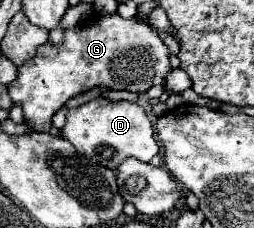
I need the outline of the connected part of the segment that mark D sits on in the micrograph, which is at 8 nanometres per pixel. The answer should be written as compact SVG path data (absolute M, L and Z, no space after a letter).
M96 98L78 108L70 108L66 114L66 124L62 128L62 136L72 142L72 146L80 154L110 170L116 170L118 164L130 156L142 162L150 162L150 158L156 156L160 150L158 142L154 140L152 122L140 104L112 102L106 98Z

